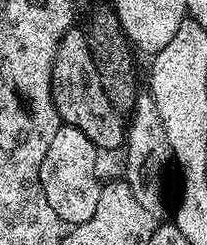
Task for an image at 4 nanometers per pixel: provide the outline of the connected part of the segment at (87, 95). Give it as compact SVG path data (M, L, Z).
M74 28L65 33L63 40L59 40L53 65L53 103L62 123L71 128L79 128L79 132L83 132L83 136L87 136L87 140L91 140L98 151L120 151L125 144L127 122L110 104L107 92L99 82L88 38L84 29Z

